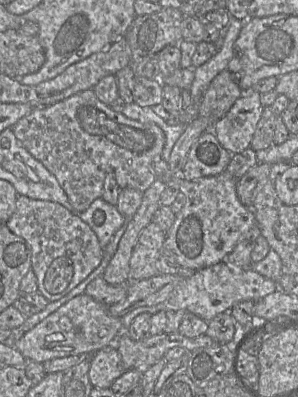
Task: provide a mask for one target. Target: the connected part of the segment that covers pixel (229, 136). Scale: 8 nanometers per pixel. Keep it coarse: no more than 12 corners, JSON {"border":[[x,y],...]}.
{"border":[[244,90],[213,124],[231,154],[251,146],[263,108]]}

